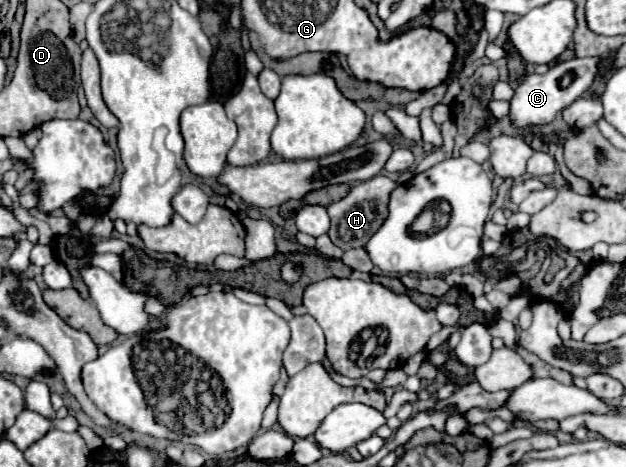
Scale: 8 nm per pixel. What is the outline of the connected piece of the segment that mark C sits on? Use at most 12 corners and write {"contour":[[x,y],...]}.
{"contour":[[599,57],[527,75],[511,99],[521,129],[551,123],[597,79]]}

